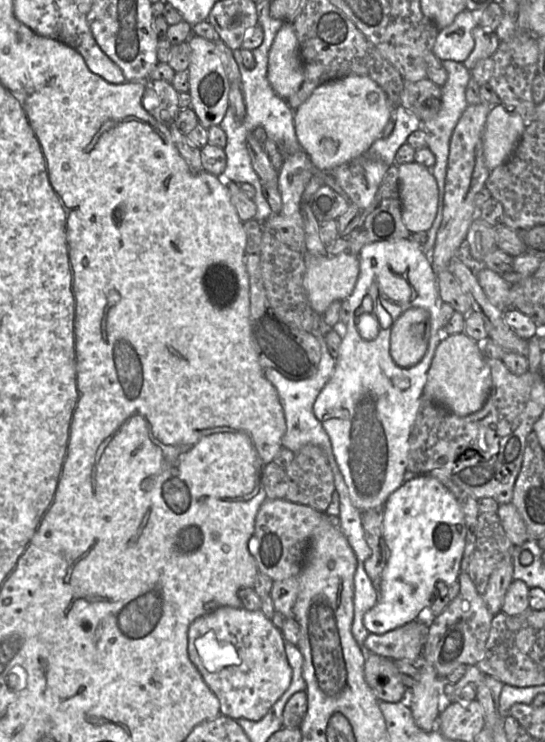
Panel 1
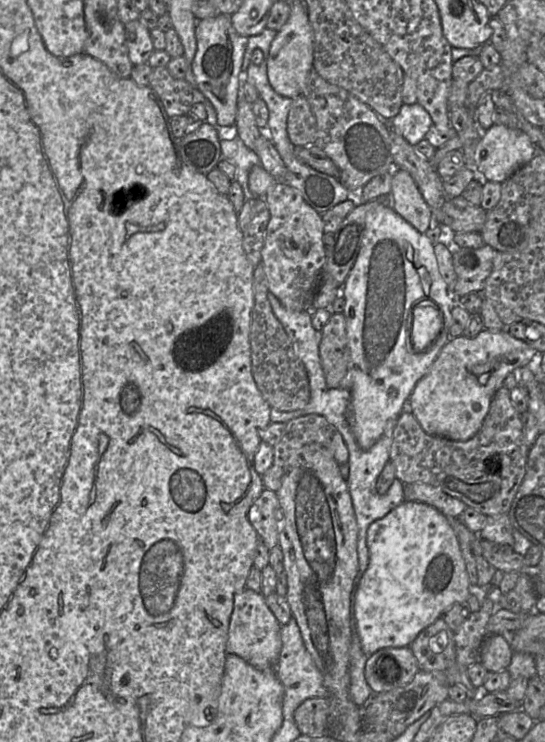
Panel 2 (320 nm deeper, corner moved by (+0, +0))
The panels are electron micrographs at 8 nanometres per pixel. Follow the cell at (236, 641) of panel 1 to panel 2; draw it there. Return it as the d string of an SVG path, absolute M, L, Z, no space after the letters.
M247 588L236 593L228 627L227 654L235 654L257 669L275 672L281 648L281 625L263 595Z

